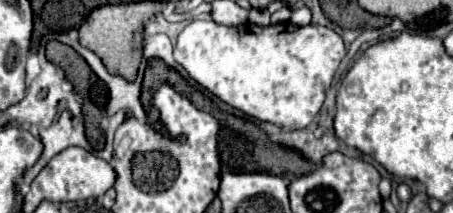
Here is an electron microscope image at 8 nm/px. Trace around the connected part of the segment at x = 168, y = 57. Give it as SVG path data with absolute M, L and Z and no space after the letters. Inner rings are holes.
M156 34L144 40L146 44L146 58L162 58L172 68L182 68L172 56L172 42L166 34Z

